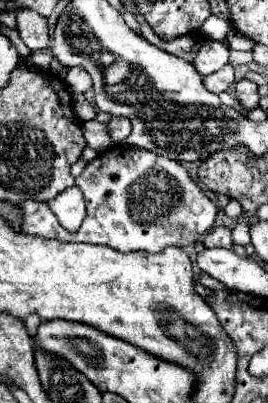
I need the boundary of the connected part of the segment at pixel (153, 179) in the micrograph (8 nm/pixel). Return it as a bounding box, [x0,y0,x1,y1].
[20,145,216,253]

